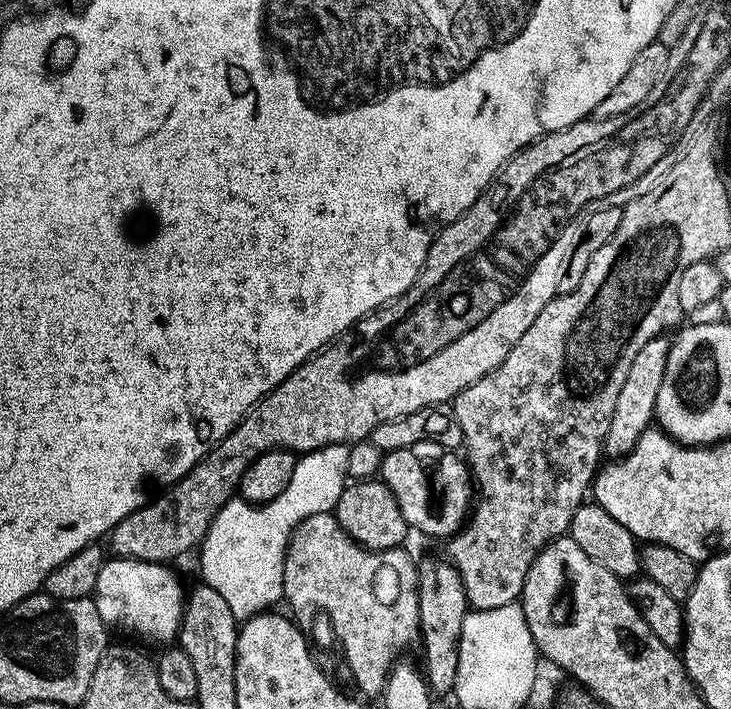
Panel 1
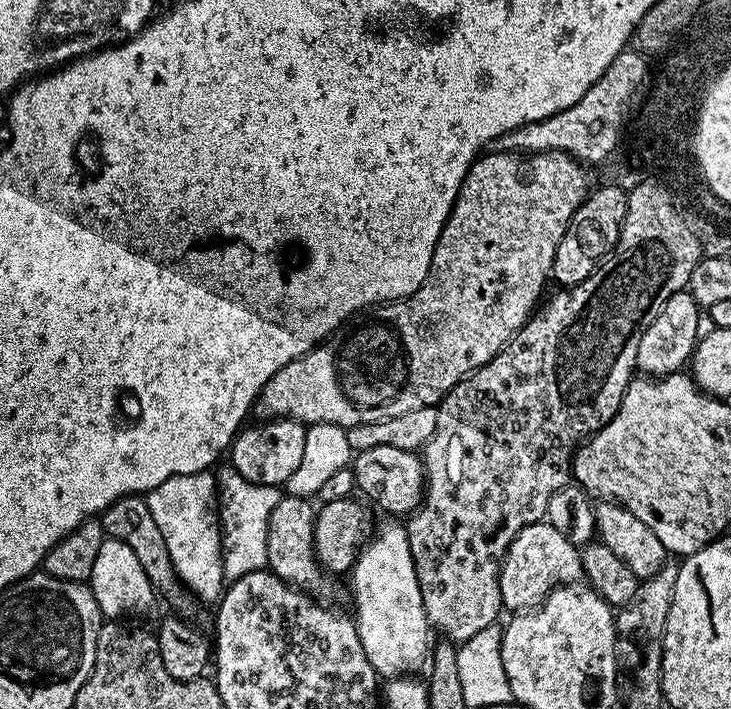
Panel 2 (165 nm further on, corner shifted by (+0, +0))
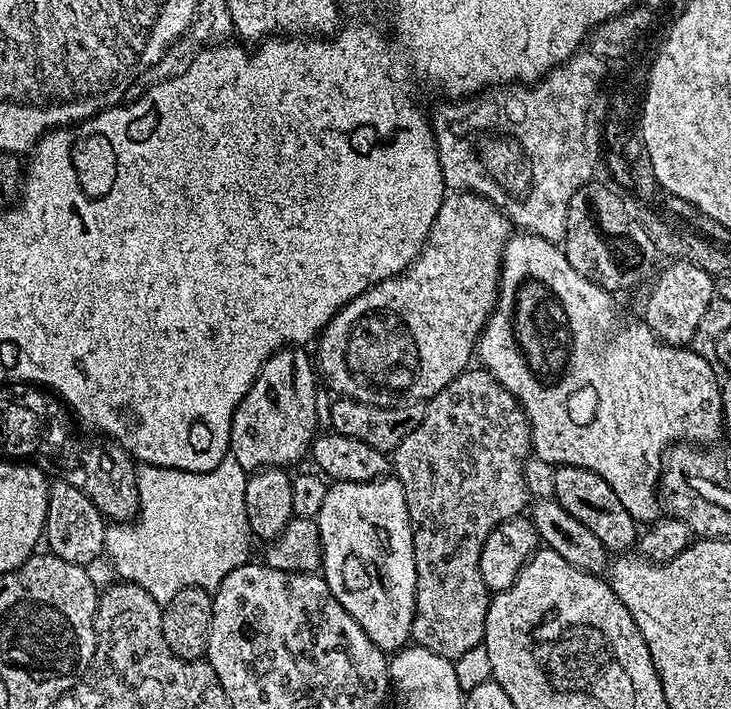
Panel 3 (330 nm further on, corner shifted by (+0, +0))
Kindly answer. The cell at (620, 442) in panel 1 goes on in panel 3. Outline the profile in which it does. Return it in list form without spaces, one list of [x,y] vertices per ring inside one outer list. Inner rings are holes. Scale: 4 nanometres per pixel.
[[[672,262],[667,266],[669,268],[660,277],[657,275],[651,281],[652,293],[644,304],[642,320],[663,343],[688,346],[695,338],[698,321],[701,320],[706,305],[714,295],[714,277],[706,270],[698,270],[698,266],[679,262]]]

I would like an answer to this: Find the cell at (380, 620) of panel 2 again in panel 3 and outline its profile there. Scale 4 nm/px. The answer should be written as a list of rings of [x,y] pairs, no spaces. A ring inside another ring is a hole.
[[[381,478],[370,482],[339,482],[333,483],[326,494],[326,502],[322,502],[322,510],[314,518],[320,528],[320,541],[324,551],[322,575],[330,586],[334,598],[342,602],[342,606],[366,630],[368,637],[373,640],[386,654],[395,654],[409,643],[412,634],[412,619],[416,613],[416,563],[414,562],[414,546],[412,545],[412,523],[408,520],[408,507],[406,498],[399,480],[395,478]]]

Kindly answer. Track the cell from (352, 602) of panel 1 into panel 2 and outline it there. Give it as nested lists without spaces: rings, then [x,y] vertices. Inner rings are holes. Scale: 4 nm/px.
[[[281,495],[278,506],[270,514],[266,532],[268,568],[294,588],[309,594],[320,594],[327,586],[329,577],[320,566],[312,541],[313,501],[303,496]],[[328,579],[328,580],[327,580]]]

